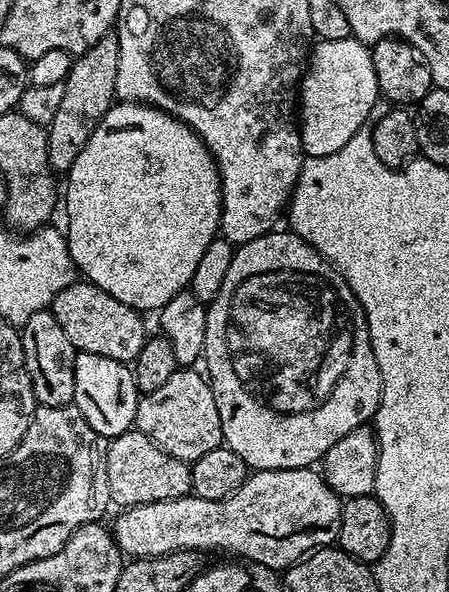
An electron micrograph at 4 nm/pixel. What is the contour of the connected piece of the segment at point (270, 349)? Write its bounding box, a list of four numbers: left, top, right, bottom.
[203,230,381,470]

